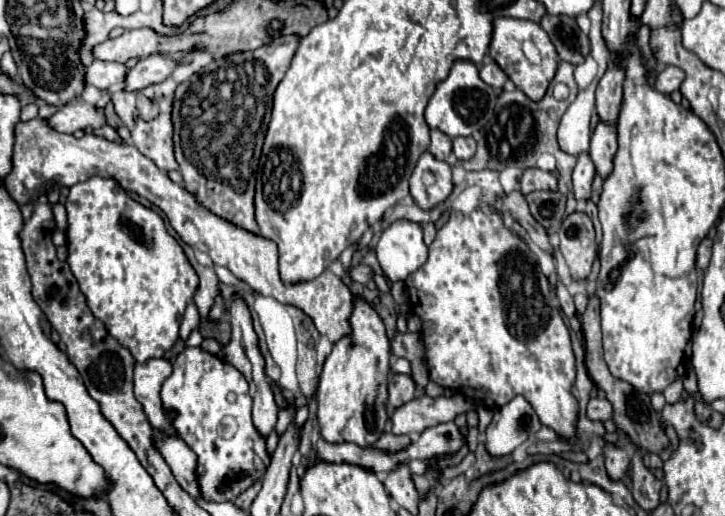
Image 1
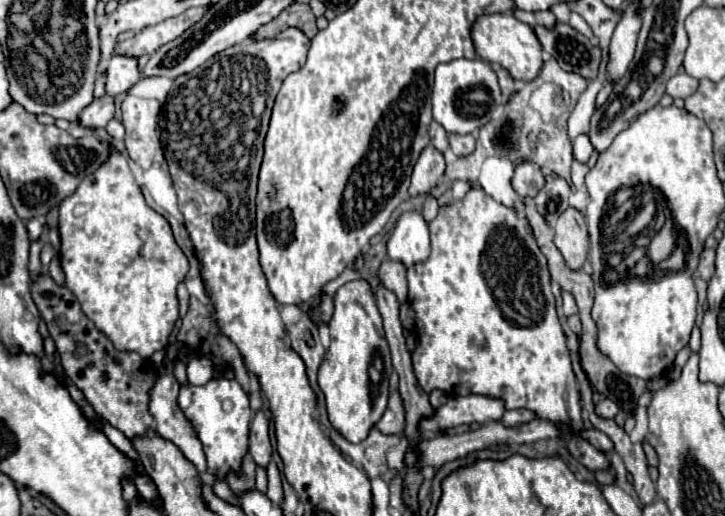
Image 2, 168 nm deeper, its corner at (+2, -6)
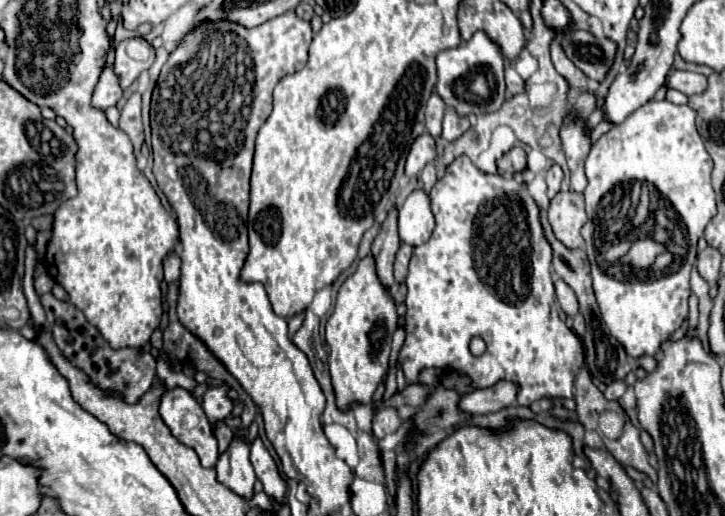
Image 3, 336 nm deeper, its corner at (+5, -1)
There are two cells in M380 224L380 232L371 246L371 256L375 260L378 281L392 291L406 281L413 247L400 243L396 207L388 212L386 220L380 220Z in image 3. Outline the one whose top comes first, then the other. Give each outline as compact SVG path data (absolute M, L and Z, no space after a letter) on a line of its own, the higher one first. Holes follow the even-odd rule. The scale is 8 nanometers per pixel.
M397 208L388 212L386 220L380 220L381 228L372 244L371 256L375 260L376 275L384 288L392 291L396 288L393 265L400 238L397 230Z
M401 243L399 249L396 251L393 265L393 276L395 278L396 285L405 283L406 281L412 251L413 247L404 243Z

